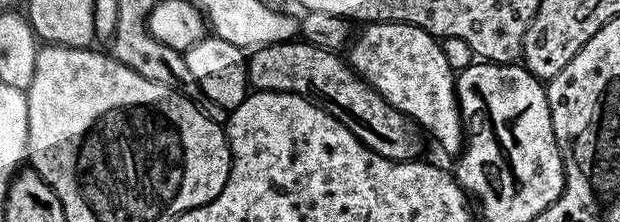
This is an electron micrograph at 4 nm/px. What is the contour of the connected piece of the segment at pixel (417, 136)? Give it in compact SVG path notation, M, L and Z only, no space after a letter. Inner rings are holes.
M303 40L260 46L251 51L247 59L248 80L256 90L286 92L308 98L314 105L328 111L328 114L334 116L343 126L350 128L350 132L354 132L356 139L366 148L378 152L378 156L386 156L395 162L417 161L423 155L420 153L424 150L424 138L426 142L425 131L410 115L403 114L401 110L391 106L366 79L361 78L351 65L345 59L343 62L340 57L337 51L323 50L320 46Z

